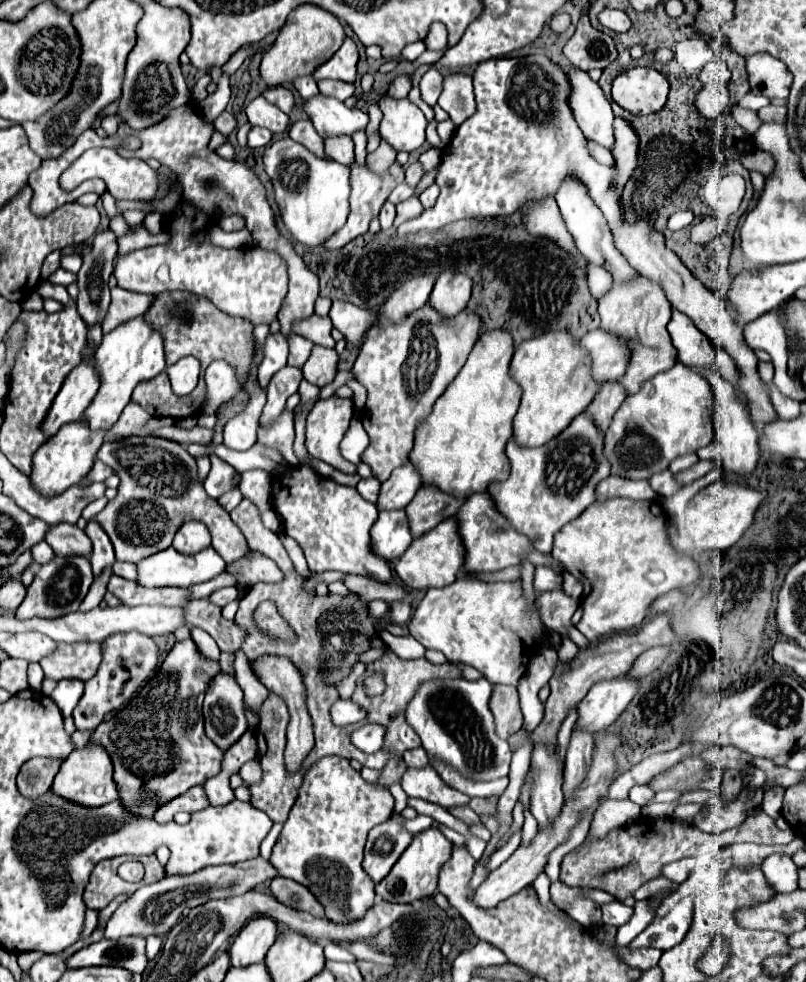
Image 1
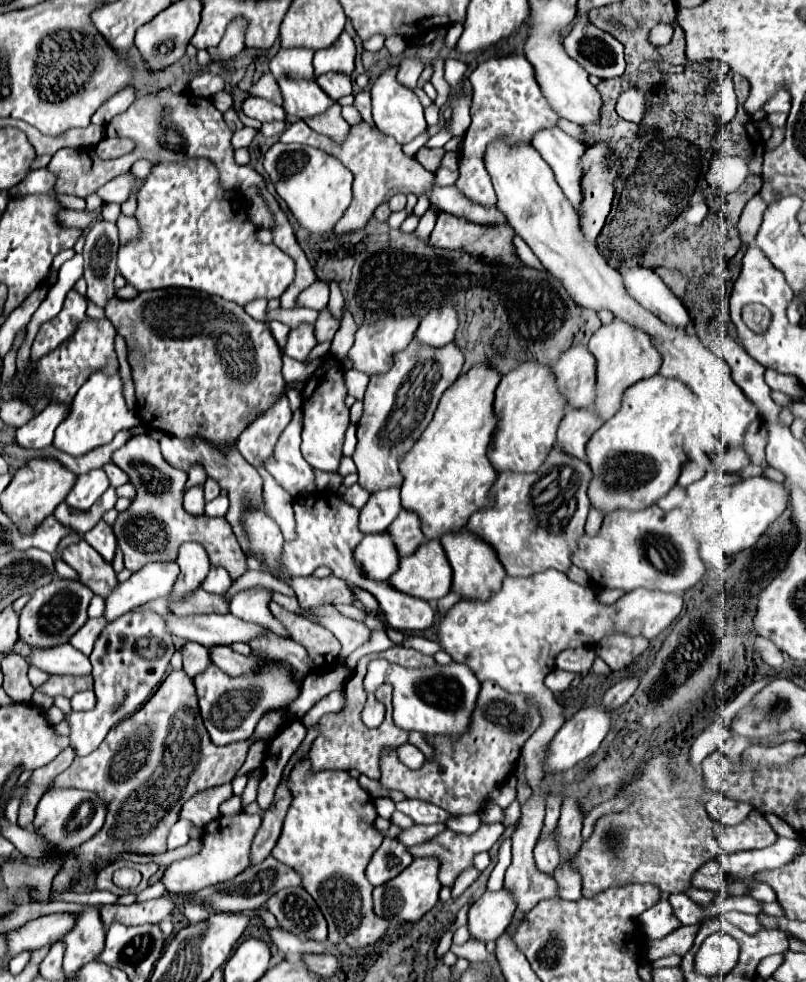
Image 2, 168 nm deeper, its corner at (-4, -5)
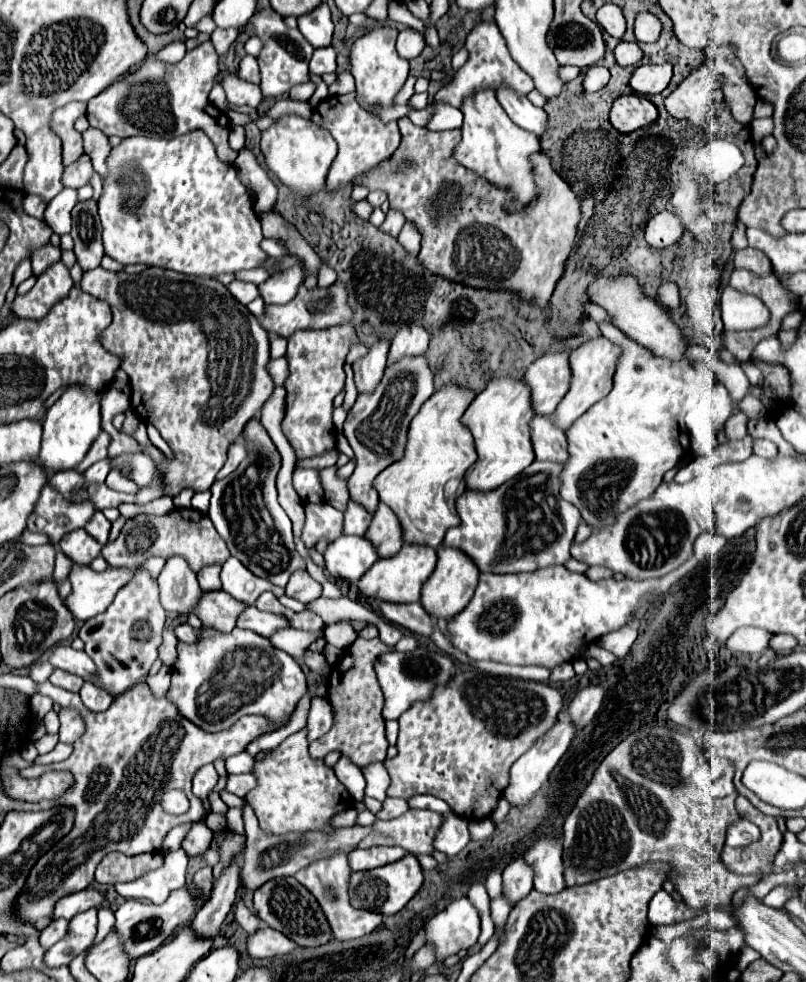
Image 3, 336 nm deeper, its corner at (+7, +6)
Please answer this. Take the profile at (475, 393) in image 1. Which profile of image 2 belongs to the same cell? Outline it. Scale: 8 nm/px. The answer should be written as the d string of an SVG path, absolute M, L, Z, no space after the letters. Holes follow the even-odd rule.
M473 367L469 375L461 375L443 393L431 423L401 459L401 507L419 517L427 539L459 533L473 513L489 507L487 493L497 481L497 473L487 459L487 447L497 421L493 415L493 395L499 379L489 367Z

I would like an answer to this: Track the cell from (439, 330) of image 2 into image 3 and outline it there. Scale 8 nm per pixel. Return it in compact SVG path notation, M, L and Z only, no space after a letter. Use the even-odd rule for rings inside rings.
M406 324L406 328L400 328L392 340L388 362L396 362L402 356L416 356L424 354L430 344L430 332L422 328L420 324Z

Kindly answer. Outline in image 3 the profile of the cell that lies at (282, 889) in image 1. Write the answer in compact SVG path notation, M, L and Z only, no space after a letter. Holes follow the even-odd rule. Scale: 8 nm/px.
M276 878L262 884L254 892L254 908L270 928L290 936L298 946L320 946L330 940L330 928L316 898L296 878Z

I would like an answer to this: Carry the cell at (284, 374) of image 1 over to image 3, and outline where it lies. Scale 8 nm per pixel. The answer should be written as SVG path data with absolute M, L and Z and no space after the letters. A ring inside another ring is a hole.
M242 434L234 444L230 444L230 448L228 448L228 460L226 460L224 468L218 472L218 478L224 478L224 476L228 476L230 472L234 472L234 470L238 468L238 464L246 458L246 452L248 452L248 448L246 448L246 438L244 438L244 434Z

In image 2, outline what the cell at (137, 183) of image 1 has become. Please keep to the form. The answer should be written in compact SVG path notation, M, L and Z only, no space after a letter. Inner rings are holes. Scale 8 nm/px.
M125 173L119 175L115 179L111 179L109 183L105 183L103 187L97 189L97 195L103 199L103 203L123 203L129 197L129 191L133 187L133 173Z

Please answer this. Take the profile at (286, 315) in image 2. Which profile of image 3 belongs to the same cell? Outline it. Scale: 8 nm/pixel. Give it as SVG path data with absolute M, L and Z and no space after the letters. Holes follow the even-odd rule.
M234 280L234 282L228 286L228 290L230 290L232 296L234 296L240 304L244 304L244 306L248 306L252 300L256 300L256 298L260 296L256 284L252 284L252 282L240 282L240 280Z

